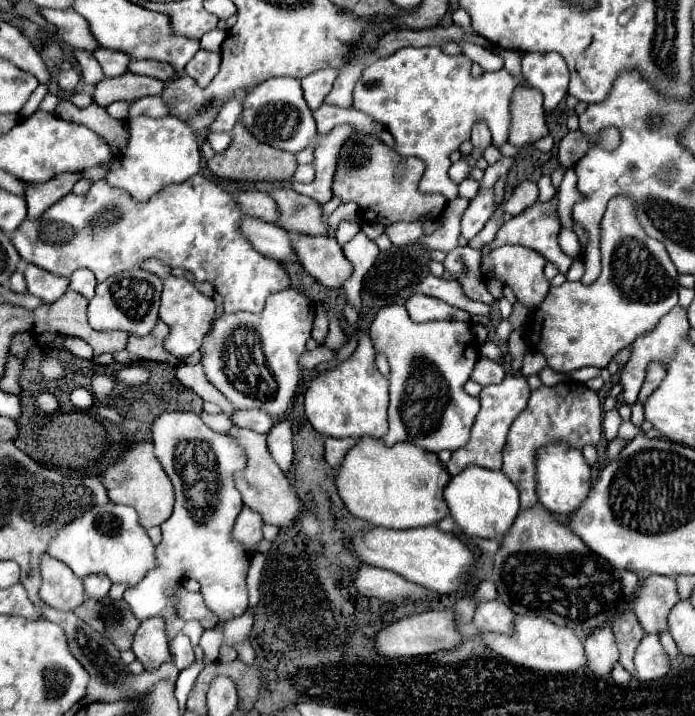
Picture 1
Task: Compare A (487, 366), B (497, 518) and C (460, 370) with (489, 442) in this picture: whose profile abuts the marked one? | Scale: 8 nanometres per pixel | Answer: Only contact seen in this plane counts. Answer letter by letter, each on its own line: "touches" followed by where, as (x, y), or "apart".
A: touches (496, 383)
B: touches (477, 466)
C: touches (471, 427)

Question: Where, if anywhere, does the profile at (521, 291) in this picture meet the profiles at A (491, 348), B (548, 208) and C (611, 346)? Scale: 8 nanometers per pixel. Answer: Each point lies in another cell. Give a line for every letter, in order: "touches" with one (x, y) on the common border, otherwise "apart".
A: apart
B: touches (525, 246)
C: touches (544, 298)

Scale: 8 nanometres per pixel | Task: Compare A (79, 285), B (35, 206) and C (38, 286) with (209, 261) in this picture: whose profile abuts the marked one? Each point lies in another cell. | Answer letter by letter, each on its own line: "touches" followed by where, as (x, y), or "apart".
A: touches (85, 268)
B: touches (48, 207)
C: touches (45, 269)

